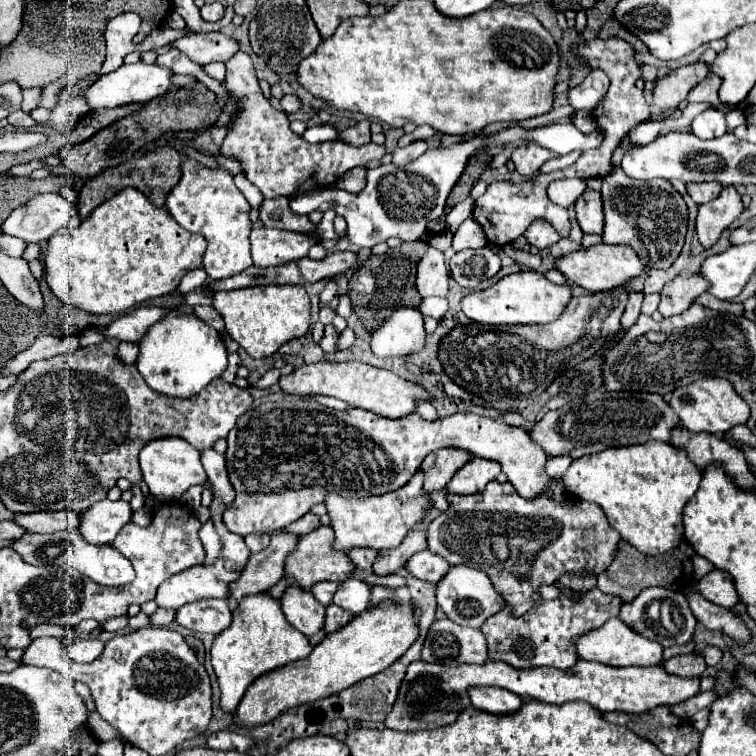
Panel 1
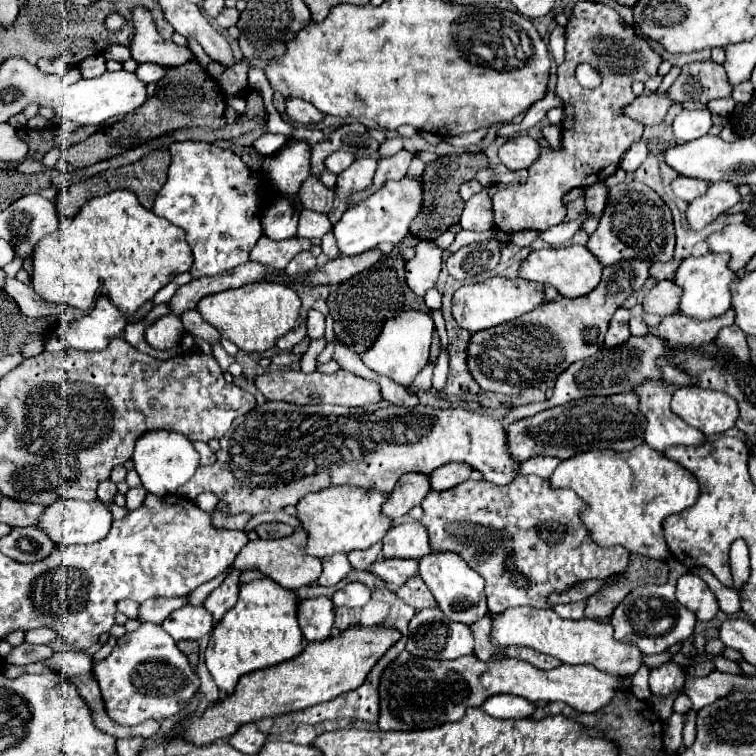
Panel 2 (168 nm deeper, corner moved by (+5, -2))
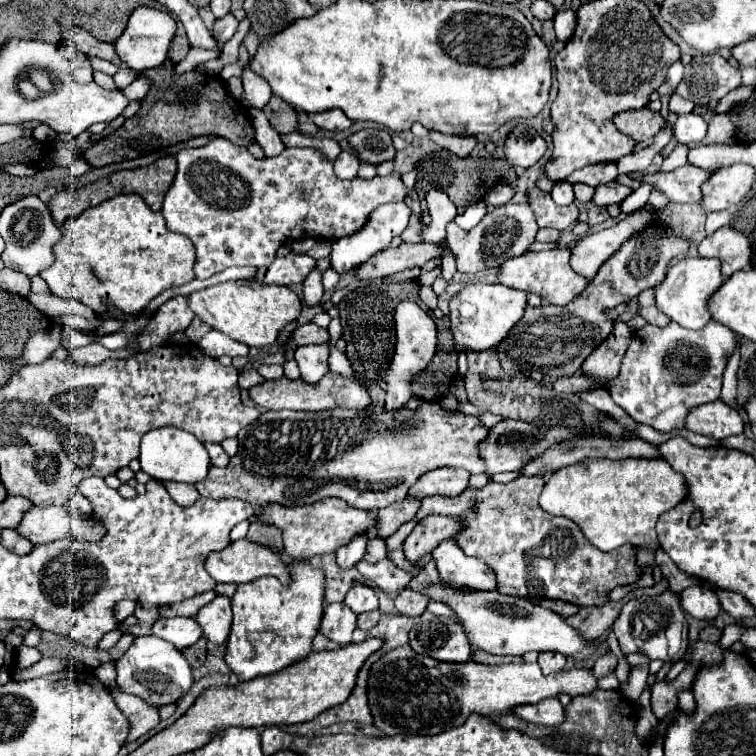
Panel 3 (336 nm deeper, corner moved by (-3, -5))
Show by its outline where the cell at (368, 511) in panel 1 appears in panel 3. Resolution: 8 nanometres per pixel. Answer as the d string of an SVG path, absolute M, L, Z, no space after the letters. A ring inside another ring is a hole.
M324 499L312 505L268 505L258 511L258 521L276 525L282 531L284 551L290 559L310 559L314 555L332 553L342 545L348 545L354 535L362 531L372 531L376 527L376 519L368 515L368 511L354 509L344 505L340 499Z

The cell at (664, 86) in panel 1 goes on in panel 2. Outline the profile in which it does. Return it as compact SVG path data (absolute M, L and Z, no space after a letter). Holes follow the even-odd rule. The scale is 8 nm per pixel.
M646 92L642 96L638 96L630 106L624 108L624 114L628 114L632 120L644 124L644 126L654 126L664 122L670 106L672 106L672 98L668 98L668 92Z

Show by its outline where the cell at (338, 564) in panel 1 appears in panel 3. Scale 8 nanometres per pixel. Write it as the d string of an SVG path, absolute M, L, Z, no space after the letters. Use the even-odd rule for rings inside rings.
M246 539L232 541L228 549L210 553L206 557L206 571L216 583L250 583L264 575L274 575L282 583L290 581L288 567L280 555L264 545Z

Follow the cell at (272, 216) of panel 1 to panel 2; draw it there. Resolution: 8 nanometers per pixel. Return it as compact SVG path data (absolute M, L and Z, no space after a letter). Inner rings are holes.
M358 122L344 124L332 130L324 142L318 142L312 146L312 164L310 164L312 178L320 178L326 156L336 150L346 150L346 152L352 152L356 158L366 158L376 154L378 142L368 134L366 126Z

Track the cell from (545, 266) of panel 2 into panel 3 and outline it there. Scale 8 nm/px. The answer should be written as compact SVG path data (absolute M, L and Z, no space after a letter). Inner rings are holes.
M552 249L552 251L528 251L520 257L512 257L500 265L498 281L506 287L520 289L526 293L536 293L542 297L542 301L552 305L566 305L572 299L576 299L584 287L588 285L586 277L580 277L570 267L570 251L568 249Z

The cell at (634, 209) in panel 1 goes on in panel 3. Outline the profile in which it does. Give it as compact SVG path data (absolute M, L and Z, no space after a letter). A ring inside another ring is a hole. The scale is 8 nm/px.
M646 211L642 213L634 213L632 217L628 217L622 223L612 225L610 229L598 231L598 233L590 233L582 239L578 239L572 247L572 269L576 273L580 273L582 277L594 277L596 271L600 269L600 265L620 249L620 245L632 237L634 233L642 231L654 217Z

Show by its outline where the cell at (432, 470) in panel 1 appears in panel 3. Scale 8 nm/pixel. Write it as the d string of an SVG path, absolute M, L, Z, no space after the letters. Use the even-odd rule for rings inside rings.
M404 499L396 501L384 509L378 511L378 525L376 525L376 535L378 537L390 537L392 533L398 531L398 527L410 519L414 519L416 511L420 507L418 499Z

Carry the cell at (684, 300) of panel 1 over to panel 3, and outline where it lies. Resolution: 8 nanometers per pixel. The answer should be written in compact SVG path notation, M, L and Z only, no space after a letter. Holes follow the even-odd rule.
M646 289L646 291L642 291L638 295L638 315L644 317L648 323L652 323L656 327L664 327L664 325L670 323L670 319L656 309L654 289Z

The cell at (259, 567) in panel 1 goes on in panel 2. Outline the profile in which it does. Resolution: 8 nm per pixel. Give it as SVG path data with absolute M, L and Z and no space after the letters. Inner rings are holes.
M232 570L226 580L214 590L210 592L210 596L204 600L204 608L214 616L216 622L220 622L220 618L234 606L234 602L238 600L240 594L240 570Z

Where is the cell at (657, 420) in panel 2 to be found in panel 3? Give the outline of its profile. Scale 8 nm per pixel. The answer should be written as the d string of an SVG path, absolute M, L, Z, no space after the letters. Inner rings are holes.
M708 321L704 329L698 331L684 329L676 323L668 323L666 327L644 325L632 335L630 347L626 349L620 365L620 373L610 385L610 397L638 423L646 423L658 431L672 431L676 427L684 427L684 419L692 407L716 401L720 397L722 373L734 349L736 349L736 335L728 327L716 321Z

